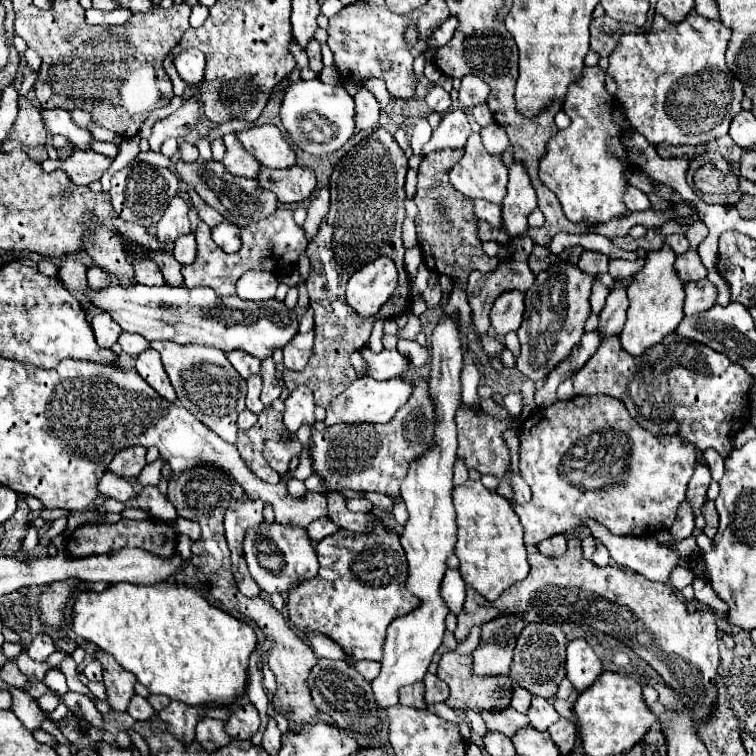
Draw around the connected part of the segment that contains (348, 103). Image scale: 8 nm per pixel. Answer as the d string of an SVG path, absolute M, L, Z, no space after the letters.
M319 79L297 81L281 101L281 121L289 141L309 155L329 155L341 149L355 133L355 101L343 85L325 85Z

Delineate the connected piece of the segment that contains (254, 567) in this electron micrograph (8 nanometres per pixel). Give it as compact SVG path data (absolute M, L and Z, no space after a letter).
M279 523L259 525L261 537L255 537L255 529L251 529L245 537L243 549L245 549L245 559L249 565L249 573L253 579L259 583L259 587L265 593L287 593L295 585L309 581L317 575L319 563L317 563L317 553L311 545L311 539L305 529L301 527L283 527Z

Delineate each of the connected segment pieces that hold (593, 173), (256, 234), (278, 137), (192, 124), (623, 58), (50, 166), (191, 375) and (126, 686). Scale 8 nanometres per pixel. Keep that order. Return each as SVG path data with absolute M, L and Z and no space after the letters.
M585 67L581 81L569 87L569 93L563 103L563 111L571 117L571 125L559 131L555 137L551 137L547 153L541 159L539 179L557 195L567 219L573 223L581 221L605 223L611 221L613 217L627 215L627 207L623 203L623 191L627 189L625 171L629 167L629 161L625 147L621 143L621 127L613 121L613 103L615 103L613 97L605 89L605 71L601 67Z
M277 209L273 213L273 217L267 217L267 219L261 219L257 223L243 227L241 237L247 237L247 239L243 239L241 249L237 253L227 255L211 239L211 229L203 221L199 221L199 225L195 229L197 257L191 265L181 267L181 273L185 277L185 287L193 289L193 287L205 285L205 287L215 289L219 295L235 295L235 283L245 271L257 269L257 267L261 267L261 263L269 263L269 271L281 275L283 269L289 265L295 265L297 257L307 249L305 233L299 225L295 225L293 213L287 209Z
M255 125L247 131L235 133L237 141L261 165L271 169L285 169L295 165L295 151L285 135L275 125Z
M195 97L185 99L183 105L175 113L171 113L169 117L165 117L153 125L153 133L149 137L151 151L157 153L163 145L163 141L169 137L175 137L175 139L187 137L197 127L199 117L201 117L201 103Z
M691 13L679 25L669 23L661 15L655 15L653 27L651 27L651 31L647 35L645 33L627 33L627 35L623 35L619 39L617 49L609 55L609 69L607 69L607 73L611 77L615 77L615 81L617 81L617 89L619 89L617 91L617 101L625 107L625 113L627 113L627 119L629 119L631 127L637 133L641 133L653 145L659 145L663 141L665 143L671 143L671 145L699 145L699 143L707 143L711 139L717 139L721 135L727 135L729 125L731 125L731 119L741 111L741 97L743 97L743 83L737 81L735 77L731 77L731 73L727 73L727 67L725 67L725 49L727 49L729 37L731 37L731 29L727 29L721 21L711 21L711 19L699 17L697 13Z
M77 149L73 153L73 157L69 157L67 161L59 161L59 159L43 161L41 169L45 173L51 173L55 169L63 169L75 185L91 185L93 181L101 179L101 175L111 167L111 163L113 163L111 157Z
M151 341L151 347L161 353L163 367L177 393L181 405L191 411L201 423L205 423L223 441L237 441L237 415L245 409L245 379L231 369L225 353L203 345L179 345L171 341Z
M97 649L93 653L93 659L101 663L103 667L103 681L107 687L107 701L115 711L125 713L131 697L135 695L133 685L135 685L135 675L125 671L111 655L103 653L101 649Z

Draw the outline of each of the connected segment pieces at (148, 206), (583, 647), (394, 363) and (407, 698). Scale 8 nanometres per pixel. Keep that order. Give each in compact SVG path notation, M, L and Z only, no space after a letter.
M131 161L125 169L113 173L111 177L111 191L109 191L111 205L119 217L131 223L143 225L147 229L153 229L157 221L163 217L169 201L175 197L177 185L179 185L179 179L169 169L153 167L143 161Z
M573 639L567 645L567 679L579 689L585 691L599 675L601 675L601 661L591 649L585 639Z
M365 347L365 349L361 349L361 355L363 355L363 359L367 361L367 367L369 367L367 373L373 379L379 379L379 381L403 377L411 369L409 359L403 357L399 351L383 349L381 353L373 353L369 347Z
M423 681L415 683L415 685L407 685L403 689L399 689L399 703L407 705L407 707L415 707L415 709L423 709L423 695L425 695L425 685Z

